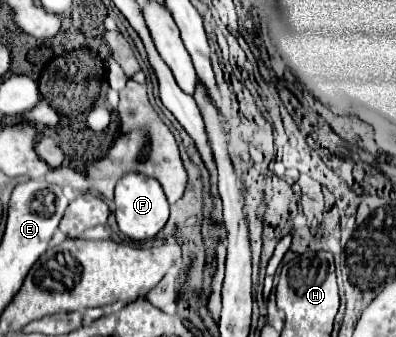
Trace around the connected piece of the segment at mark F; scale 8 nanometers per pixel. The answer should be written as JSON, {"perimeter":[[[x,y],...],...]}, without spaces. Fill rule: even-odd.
{"perimeter":[[[127,172],[123,178],[119,178],[115,186],[115,204],[117,204],[115,216],[119,230],[131,240],[153,238],[169,218],[169,204],[161,184],[155,178],[147,178],[141,172]]]}

